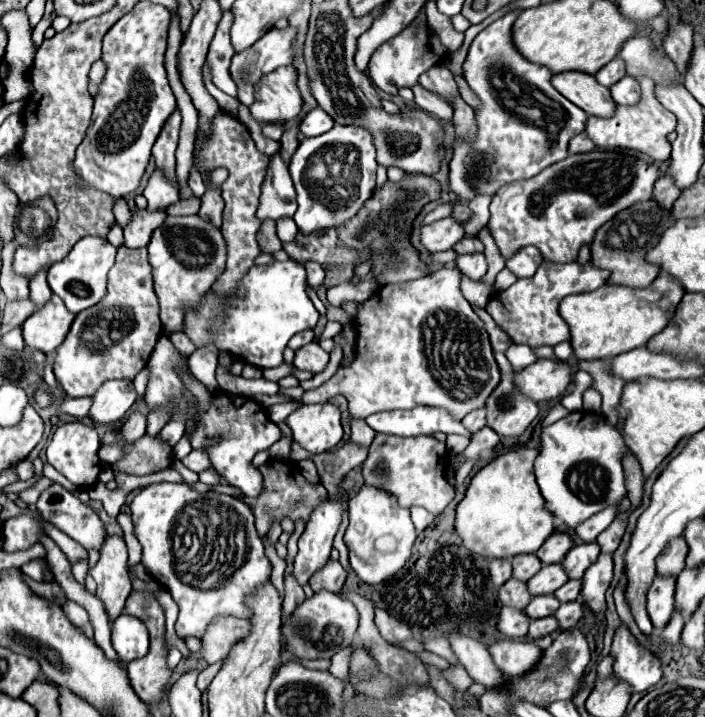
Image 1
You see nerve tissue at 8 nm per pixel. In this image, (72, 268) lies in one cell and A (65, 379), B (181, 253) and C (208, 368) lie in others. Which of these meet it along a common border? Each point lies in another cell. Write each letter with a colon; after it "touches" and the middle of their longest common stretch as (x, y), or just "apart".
A: touches (106, 285)
B: apart
C: apart

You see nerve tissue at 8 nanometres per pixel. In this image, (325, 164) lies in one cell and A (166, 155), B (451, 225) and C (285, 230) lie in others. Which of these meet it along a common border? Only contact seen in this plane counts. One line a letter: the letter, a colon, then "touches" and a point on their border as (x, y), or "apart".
A: apart
B: apart
C: touches (295, 223)

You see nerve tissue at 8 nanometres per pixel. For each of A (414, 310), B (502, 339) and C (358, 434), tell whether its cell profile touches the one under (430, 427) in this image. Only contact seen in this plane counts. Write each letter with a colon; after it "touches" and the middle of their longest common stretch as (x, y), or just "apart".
A: touches (416, 406)
B: apart
C: touches (369, 426)

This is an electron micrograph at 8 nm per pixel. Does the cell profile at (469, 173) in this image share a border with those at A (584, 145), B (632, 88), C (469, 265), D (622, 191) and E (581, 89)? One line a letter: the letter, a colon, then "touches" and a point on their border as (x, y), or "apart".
A: touches (571, 138)
B: apart
C: apart
D: touches (532, 176)
E: touches (567, 98)

